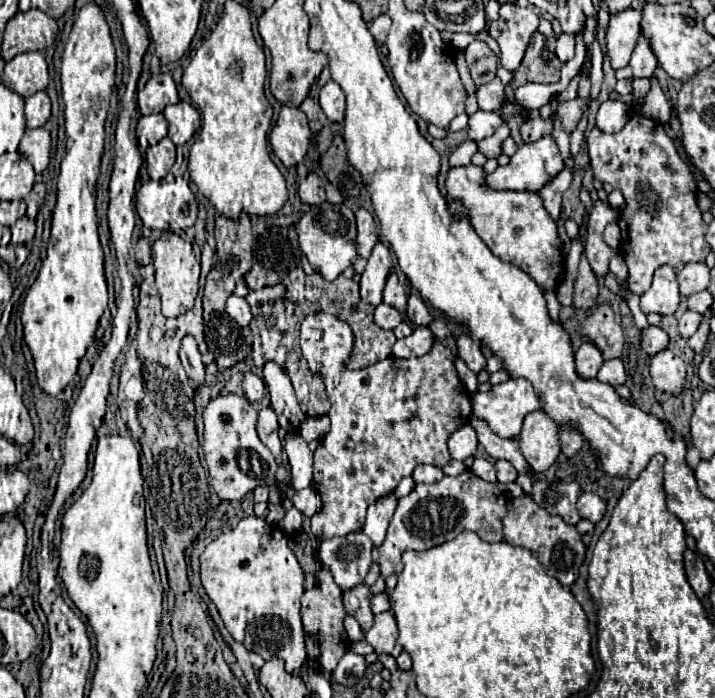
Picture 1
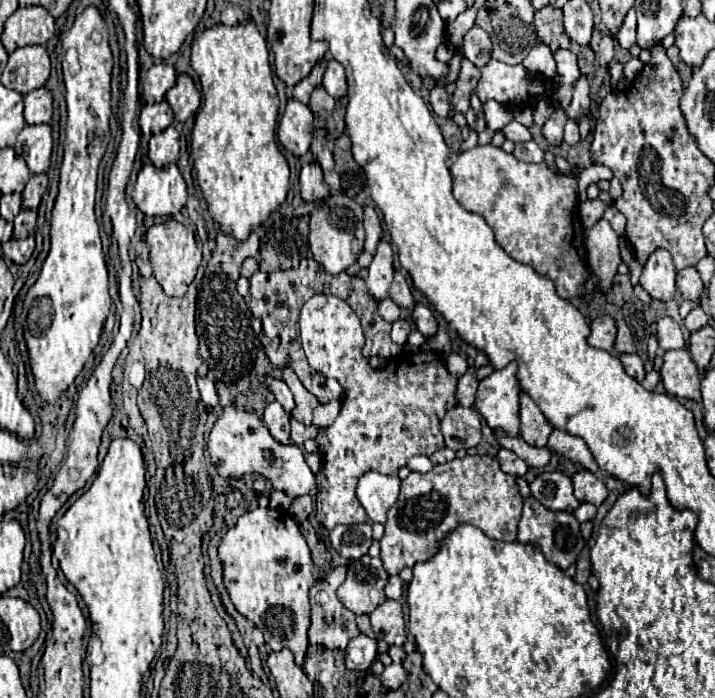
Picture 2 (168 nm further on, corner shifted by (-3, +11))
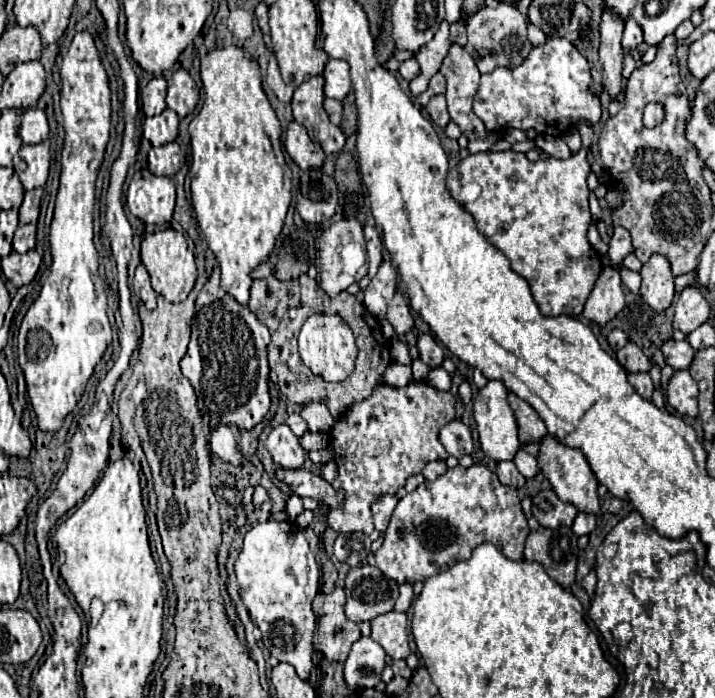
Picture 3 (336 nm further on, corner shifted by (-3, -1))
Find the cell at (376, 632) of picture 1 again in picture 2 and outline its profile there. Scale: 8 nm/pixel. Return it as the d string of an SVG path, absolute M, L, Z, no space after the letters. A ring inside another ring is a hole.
M386 600L370 614L372 630L378 640L392 644L398 644L406 632L404 632L404 618L402 618L402 606L396 600Z

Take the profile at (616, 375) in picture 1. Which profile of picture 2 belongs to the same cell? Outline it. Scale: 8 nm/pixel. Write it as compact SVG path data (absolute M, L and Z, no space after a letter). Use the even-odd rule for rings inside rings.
M620 354L618 358L622 360L622 366L624 366L624 370L626 370L628 376L632 376L636 380L644 378L646 372L644 372L644 364L642 364L642 360L640 360L638 354Z

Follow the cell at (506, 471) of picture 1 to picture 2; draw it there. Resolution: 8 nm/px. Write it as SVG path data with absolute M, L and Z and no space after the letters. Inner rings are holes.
M500 448L500 452L498 452L498 462L500 462L500 466L502 466L502 470L504 470L506 474L524 476L524 474L528 472L528 464L526 464L522 458L518 458L514 452L506 450L506 448Z

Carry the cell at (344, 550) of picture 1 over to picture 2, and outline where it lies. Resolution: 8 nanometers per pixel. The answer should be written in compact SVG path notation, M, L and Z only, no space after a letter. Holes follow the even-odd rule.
M372 524L336 526L330 530L330 544L340 556L348 560L360 560L368 554L372 544Z

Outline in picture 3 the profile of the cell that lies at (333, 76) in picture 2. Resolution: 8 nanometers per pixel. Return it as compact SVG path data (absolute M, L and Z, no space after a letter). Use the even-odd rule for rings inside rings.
M330 58L326 62L326 68L322 72L326 84L324 84L324 94L328 98L336 98L336 100L344 100L346 94L352 88L352 80L350 80L350 66L344 60L334 60Z

